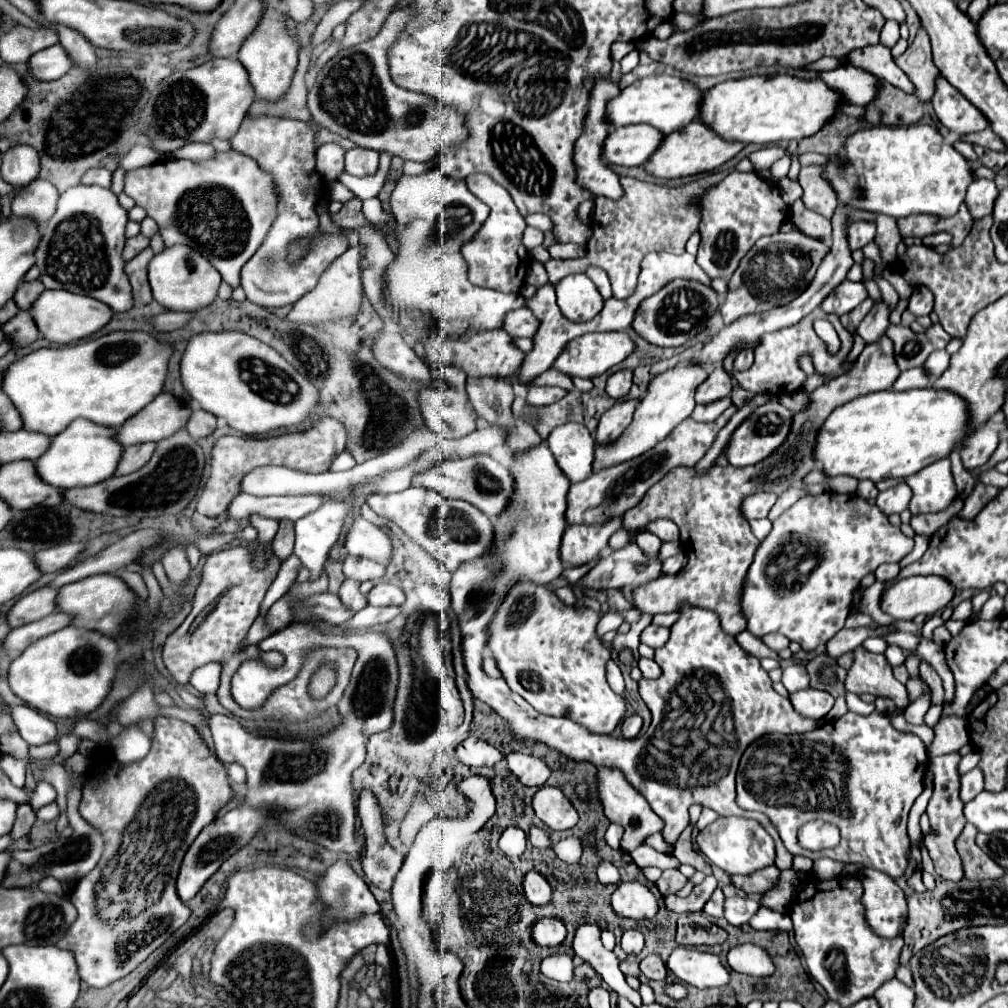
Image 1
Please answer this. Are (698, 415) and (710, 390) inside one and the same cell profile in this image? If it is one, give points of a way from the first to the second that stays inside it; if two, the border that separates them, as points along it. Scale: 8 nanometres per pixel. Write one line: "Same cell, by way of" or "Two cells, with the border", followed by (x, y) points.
Two cells, with the border (696, 404), (712, 404), (713, 402), (729, 397)

